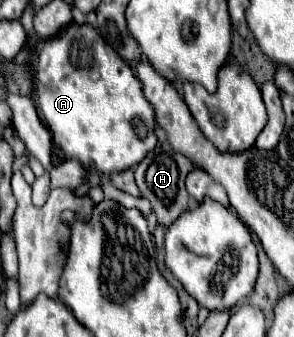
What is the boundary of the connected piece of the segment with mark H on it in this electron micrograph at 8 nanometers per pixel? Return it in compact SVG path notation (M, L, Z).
M161 127L157 129L157 137L159 139L157 139L155 149L149 151L145 155L145 159L135 167L135 183L141 189L141 195L145 199L149 199L149 203L157 215L157 221L161 225L169 227L185 209L189 209L189 193L185 189L185 177L189 175L189 171L195 169L195 163L187 155L171 149L167 135Z

